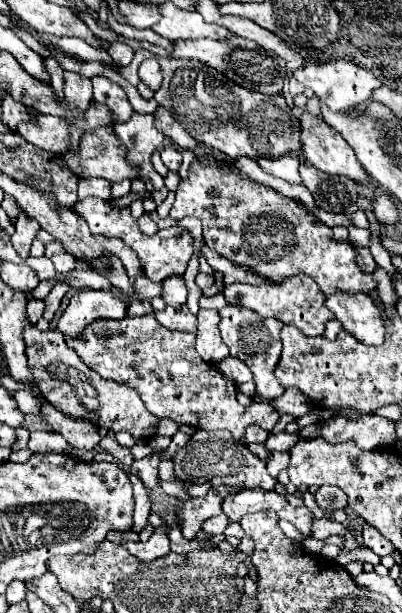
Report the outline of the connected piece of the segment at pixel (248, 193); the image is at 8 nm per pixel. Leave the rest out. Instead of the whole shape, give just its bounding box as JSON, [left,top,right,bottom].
[170,154,376,294]

